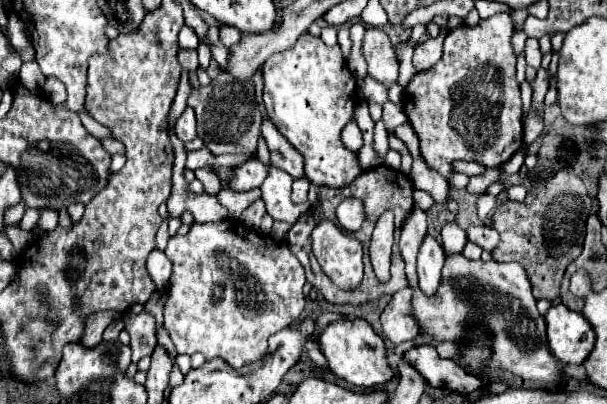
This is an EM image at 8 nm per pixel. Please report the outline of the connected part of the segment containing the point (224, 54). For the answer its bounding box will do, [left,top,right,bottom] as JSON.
[211,41,229,69]

